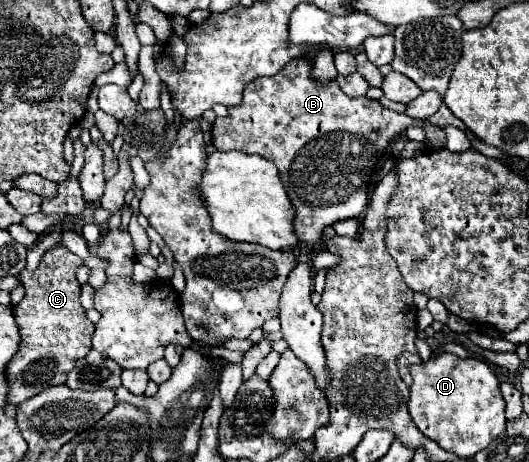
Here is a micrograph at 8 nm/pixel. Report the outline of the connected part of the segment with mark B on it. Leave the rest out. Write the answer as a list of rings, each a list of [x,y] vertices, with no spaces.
[[[308,59],[288,61],[280,73],[260,77],[244,89],[244,101],[228,107],[226,117],[216,117],[212,141],[218,151],[258,153],[278,167],[286,193],[296,209],[294,233],[300,245],[322,243],[322,231],[336,221],[360,217],[368,207],[368,187],[380,167],[382,151],[388,151],[408,127],[424,127],[428,147],[446,147],[444,129],[424,119],[394,113],[368,97],[348,97],[336,79],[326,83],[312,77]]]

